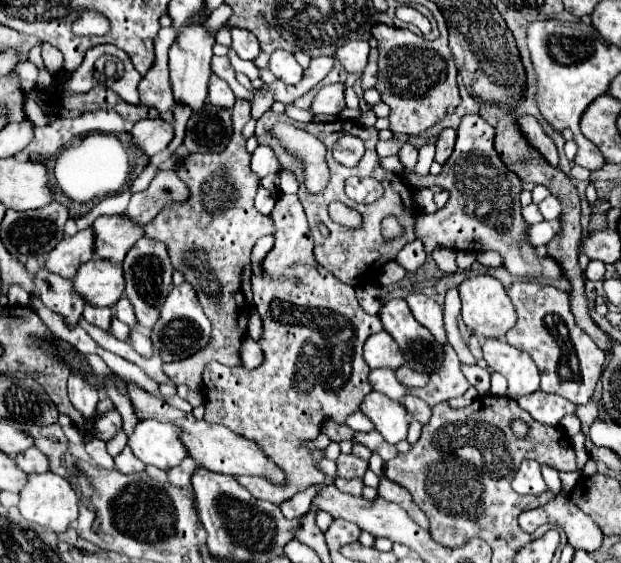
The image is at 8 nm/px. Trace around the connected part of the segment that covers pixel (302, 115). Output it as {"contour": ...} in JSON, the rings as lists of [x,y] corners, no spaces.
{"contour":[[[286,105],[286,115],[288,115],[290,119],[294,119],[294,121],[302,121],[302,123],[312,121],[312,113],[310,113],[310,111],[298,109],[298,107],[294,107],[294,105]]]}

